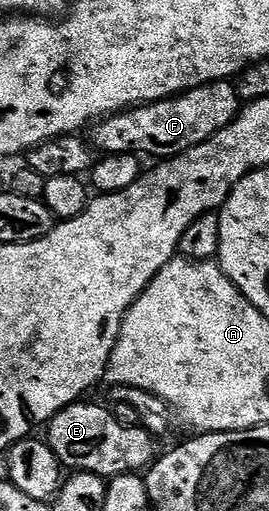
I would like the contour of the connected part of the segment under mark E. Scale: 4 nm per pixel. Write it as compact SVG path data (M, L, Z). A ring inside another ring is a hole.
M87 402L69 404L46 424L45 442L53 449L64 468L75 473L88 471L108 481L119 475L133 475L150 468L157 458L156 436L140 426L121 425L121 421L117 421L117 417L113 417L106 406L98 407L95 403Z

